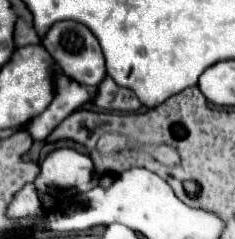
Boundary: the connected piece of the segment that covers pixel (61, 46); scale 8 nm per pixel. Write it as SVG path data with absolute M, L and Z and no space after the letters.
M58 22L50 28L50 32L42 40L42 44L48 50L48 54L56 60L56 64L64 70L64 74L70 76L72 80L76 80L78 84L100 86L100 82L106 78L106 68L104 68L104 58L102 58L100 44L84 24Z

